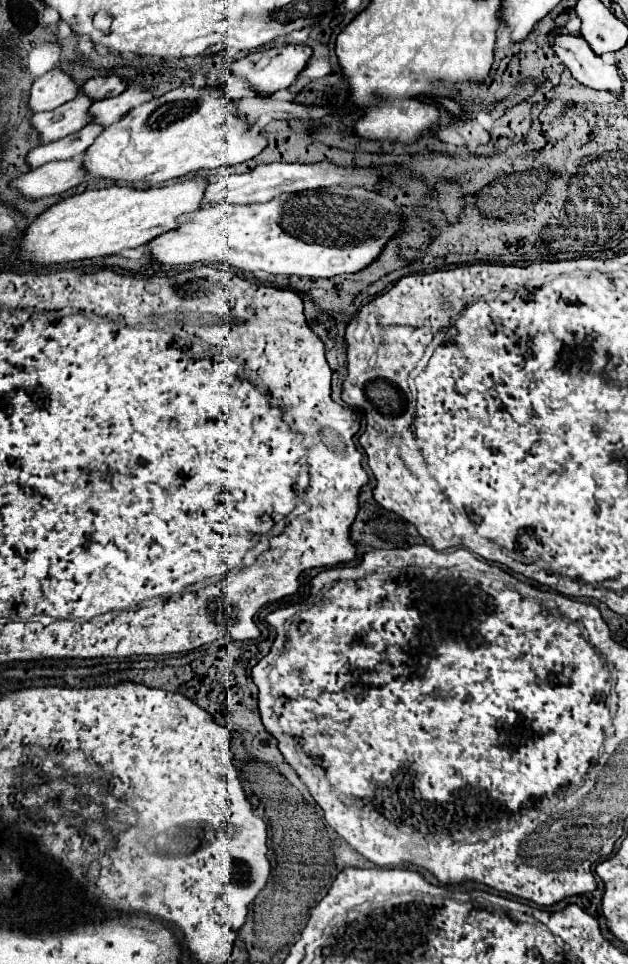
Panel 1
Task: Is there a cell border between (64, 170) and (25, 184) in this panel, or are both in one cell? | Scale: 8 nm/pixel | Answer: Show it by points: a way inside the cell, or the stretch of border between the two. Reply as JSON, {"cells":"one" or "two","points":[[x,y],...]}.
{"cells":"one","points":[[44,170]]}

